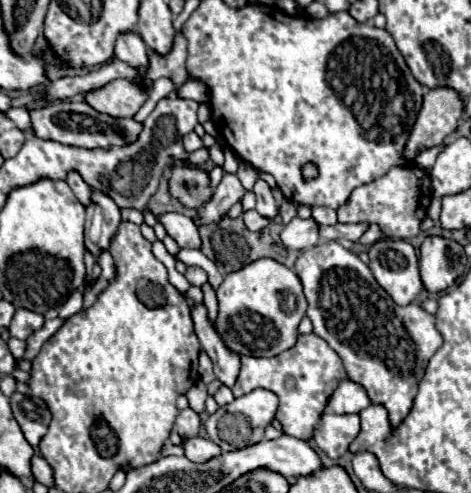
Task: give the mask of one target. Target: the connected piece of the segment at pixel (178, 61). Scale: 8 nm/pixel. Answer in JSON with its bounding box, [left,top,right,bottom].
[146,35,188,85]

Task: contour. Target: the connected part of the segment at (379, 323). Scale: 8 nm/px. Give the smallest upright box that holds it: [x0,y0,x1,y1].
[292,241,442,429]

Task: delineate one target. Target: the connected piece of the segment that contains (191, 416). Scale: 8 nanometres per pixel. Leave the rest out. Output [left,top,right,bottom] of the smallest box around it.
[174,407,200,441]

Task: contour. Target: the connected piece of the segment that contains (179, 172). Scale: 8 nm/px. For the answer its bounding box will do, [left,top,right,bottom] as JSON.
[168,161,214,211]

